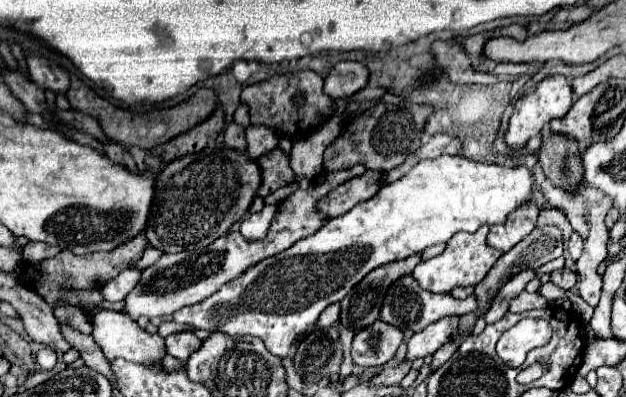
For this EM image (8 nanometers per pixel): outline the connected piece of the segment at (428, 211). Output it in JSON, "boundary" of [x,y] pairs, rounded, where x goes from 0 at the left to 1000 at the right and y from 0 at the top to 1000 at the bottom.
{"boundary":[[[701,393],[695,403],[673,403],[647,443],[641,443],[637,453],[618,469],[609,469],[596,499],[570,514],[561,534],[519,559],[503,589],[474,605],[465,625],[452,630],[449,640],[411,660],[375,705],[356,715],[331,756],[283,781],[276,791],[276,806],[286,816],[305,816],[318,831],[356,836],[372,851],[385,851],[385,846],[417,851],[433,892],[449,902],[455,897],[468,902],[471,851],[484,831],[500,821],[510,791],[526,766],[551,751],[551,741],[567,715],[573,715],[573,705],[586,685],[618,660],[631,660],[657,640],[669,640],[692,615],[714,610],[724,589],[736,579],[759,584],[772,564],[784,569],[784,564],[807,559],[816,529],[848,504],[851,489],[858,484],[861,469],[855,458],[855,443],[839,418],[810,423],[810,418],[791,418],[775,408],[756,408],[740,393]]]}

